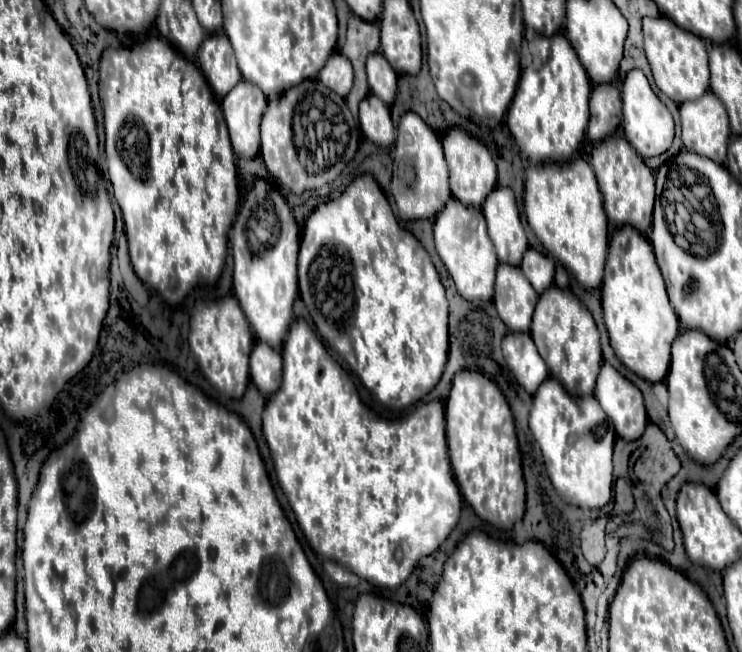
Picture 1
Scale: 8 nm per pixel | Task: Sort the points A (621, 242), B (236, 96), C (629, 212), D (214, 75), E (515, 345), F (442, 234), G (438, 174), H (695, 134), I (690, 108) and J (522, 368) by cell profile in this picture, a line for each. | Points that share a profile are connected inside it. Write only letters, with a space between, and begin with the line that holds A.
A
B
C
D
E J
F
G
H I

